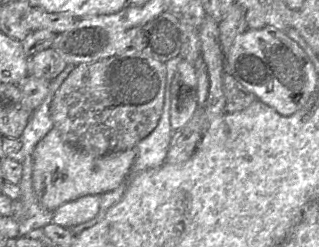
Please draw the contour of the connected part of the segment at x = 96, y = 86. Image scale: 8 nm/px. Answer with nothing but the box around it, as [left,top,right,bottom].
[50,47,166,156]

